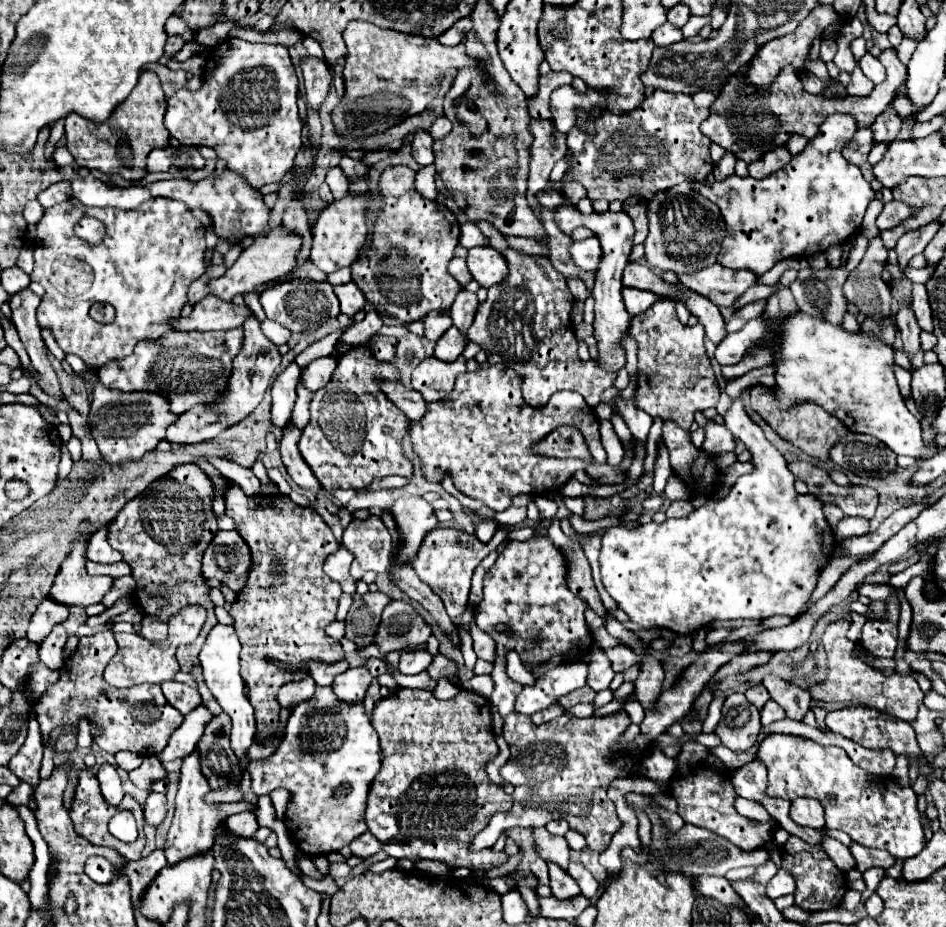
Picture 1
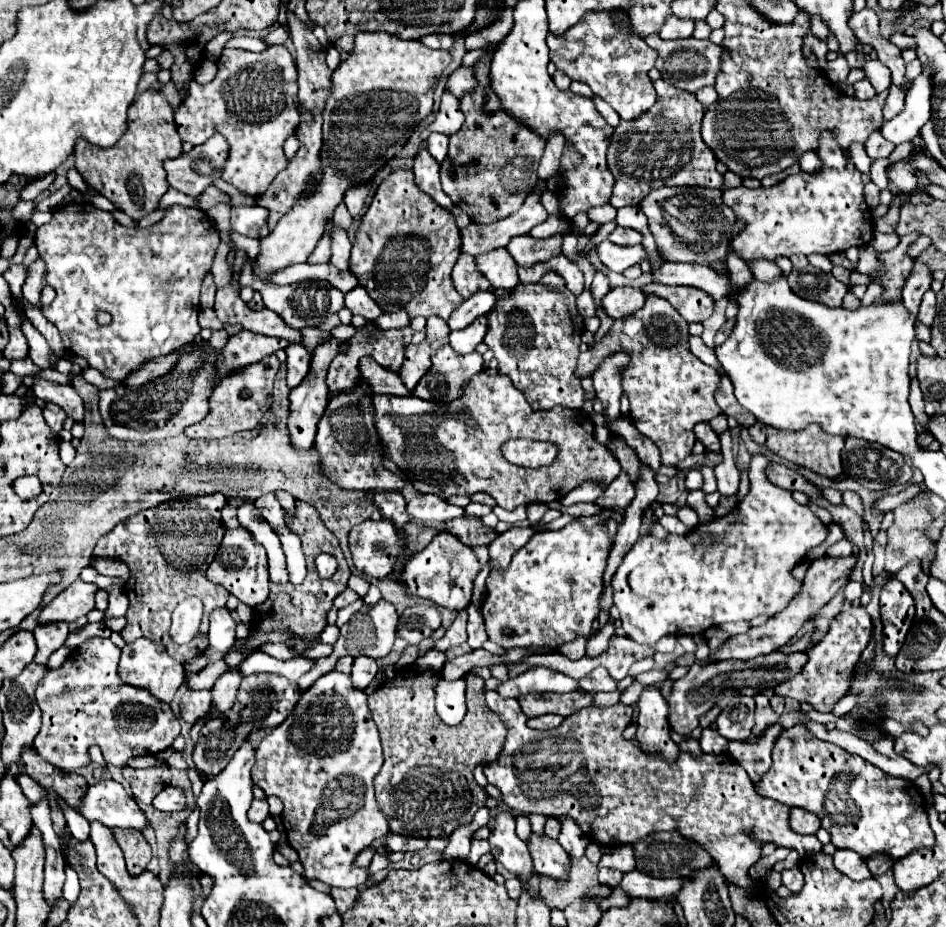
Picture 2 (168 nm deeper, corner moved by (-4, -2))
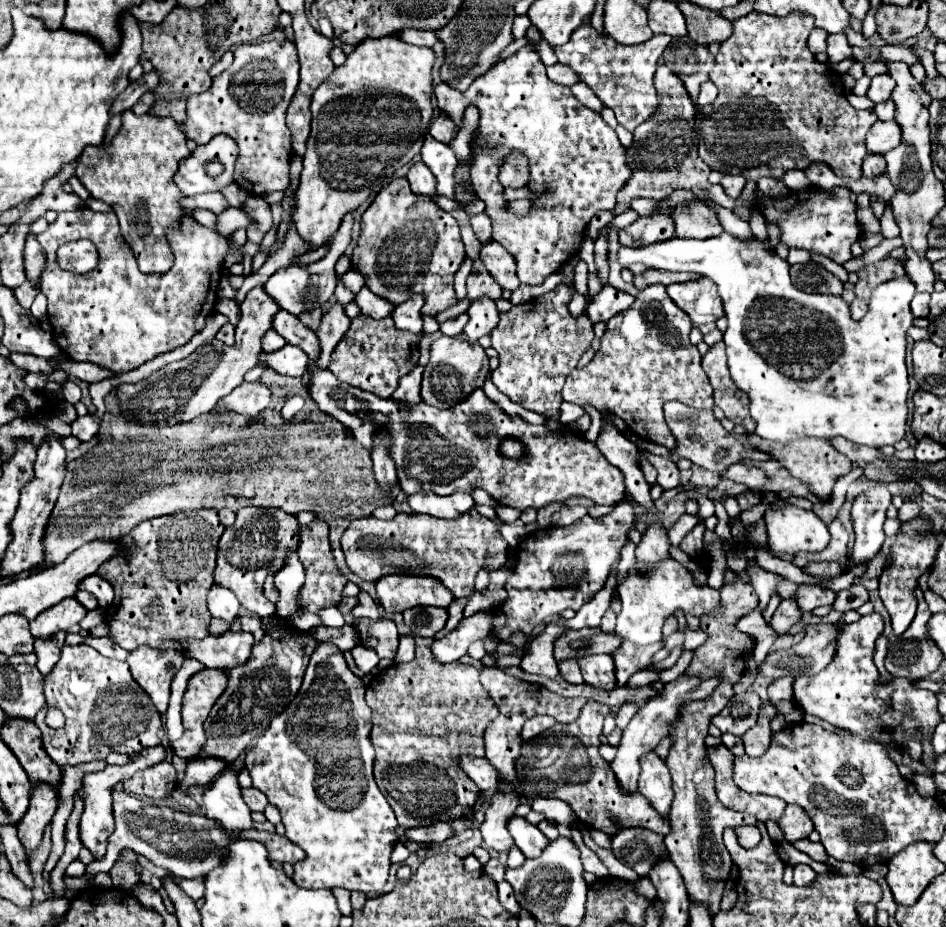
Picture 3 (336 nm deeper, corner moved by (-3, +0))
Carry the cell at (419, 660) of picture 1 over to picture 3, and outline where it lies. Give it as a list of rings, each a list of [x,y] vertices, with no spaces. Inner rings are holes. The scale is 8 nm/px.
[[[488,610],[462,618],[456,630],[452,630],[444,638],[432,642],[432,646],[430,646],[432,654],[442,664],[456,662],[458,658],[462,658],[468,652],[468,646],[474,640],[486,638],[490,634],[490,630],[492,630],[492,614]]]

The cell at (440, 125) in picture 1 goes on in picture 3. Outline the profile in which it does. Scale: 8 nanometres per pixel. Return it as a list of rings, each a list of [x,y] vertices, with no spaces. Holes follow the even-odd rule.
[[[430,134],[424,138],[422,144],[422,162],[434,172],[438,180],[438,194],[446,198],[454,198],[454,168],[458,164],[452,148],[434,140]]]

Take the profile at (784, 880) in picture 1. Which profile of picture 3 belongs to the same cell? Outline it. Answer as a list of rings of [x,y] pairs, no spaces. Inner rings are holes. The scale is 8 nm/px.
[[[796,864],[794,866],[794,884],[796,886],[808,886],[816,878],[816,872],[806,866],[806,864]]]

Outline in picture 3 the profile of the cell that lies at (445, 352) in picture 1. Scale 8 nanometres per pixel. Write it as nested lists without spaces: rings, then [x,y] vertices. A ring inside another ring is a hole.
[[[488,296],[474,300],[468,308],[468,316],[470,322],[464,326],[468,342],[478,342],[478,338],[490,334],[498,326],[498,308]]]

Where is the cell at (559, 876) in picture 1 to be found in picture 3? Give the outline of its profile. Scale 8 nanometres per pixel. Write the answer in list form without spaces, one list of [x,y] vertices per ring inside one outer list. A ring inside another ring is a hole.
[[[512,816],[512,820],[508,822],[508,830],[526,858],[540,856],[540,852],[544,852],[544,848],[548,846],[548,838],[526,818]]]

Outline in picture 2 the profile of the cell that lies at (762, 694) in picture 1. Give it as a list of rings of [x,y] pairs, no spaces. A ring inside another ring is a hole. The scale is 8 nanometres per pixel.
[[[757,694],[755,696],[755,726],[753,726],[753,734],[763,736],[765,730],[771,728],[775,722],[779,722],[779,716],[769,706],[769,698],[763,696],[763,694]]]

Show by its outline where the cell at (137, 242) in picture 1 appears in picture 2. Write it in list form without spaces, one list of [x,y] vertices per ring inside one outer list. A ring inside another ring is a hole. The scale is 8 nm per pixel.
[[[177,204],[165,212],[159,224],[144,229],[132,228],[132,234],[124,234],[125,227],[114,221],[99,220],[97,210],[91,206],[62,206],[53,212],[49,224],[39,226],[35,246],[47,264],[47,284],[57,292],[55,300],[41,310],[45,310],[43,314],[47,320],[57,326],[65,350],[83,356],[91,368],[107,378],[125,378],[139,370],[141,364],[171,354],[183,344],[193,342],[199,334],[199,290],[205,274],[211,270],[219,234],[203,210]],[[99,310],[113,316],[109,328],[97,324]]]

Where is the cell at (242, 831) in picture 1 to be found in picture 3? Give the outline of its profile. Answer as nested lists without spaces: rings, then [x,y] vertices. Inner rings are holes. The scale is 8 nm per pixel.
[[[242,788],[242,796],[244,796],[244,800],[246,800],[246,804],[248,804],[248,808],[252,812],[264,812],[268,800],[266,800],[266,796],[260,790],[256,790],[256,788]]]

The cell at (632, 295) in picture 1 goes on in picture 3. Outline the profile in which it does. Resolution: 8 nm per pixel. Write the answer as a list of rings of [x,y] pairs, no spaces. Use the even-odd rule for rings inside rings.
[[[606,284],[590,302],[586,314],[588,318],[596,324],[596,322],[608,322],[614,314],[628,310],[628,306],[634,302],[634,296],[616,290],[614,286]]]

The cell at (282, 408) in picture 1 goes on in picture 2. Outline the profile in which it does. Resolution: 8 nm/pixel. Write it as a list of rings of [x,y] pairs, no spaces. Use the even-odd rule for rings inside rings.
[[[289,344],[285,352],[287,352],[287,372],[289,372],[289,384],[291,384],[289,388],[295,388],[309,372],[311,354],[303,344]]]

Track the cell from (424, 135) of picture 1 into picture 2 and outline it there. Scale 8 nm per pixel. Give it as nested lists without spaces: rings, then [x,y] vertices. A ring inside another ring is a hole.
[[[421,150],[415,156],[415,166],[413,166],[413,176],[415,176],[415,186],[419,190],[423,190],[425,194],[429,194],[441,208],[451,210],[453,202],[451,198],[443,192],[441,188],[441,180],[439,180],[439,164],[433,162],[433,158],[429,158],[427,150]]]

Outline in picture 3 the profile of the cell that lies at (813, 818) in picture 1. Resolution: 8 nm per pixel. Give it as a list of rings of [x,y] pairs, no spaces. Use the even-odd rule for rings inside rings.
[[[786,806],[786,812],[780,818],[778,826],[784,832],[784,838],[788,842],[808,838],[808,834],[814,830],[812,820],[808,818],[808,814],[804,812],[804,808],[800,808],[800,806]]]

